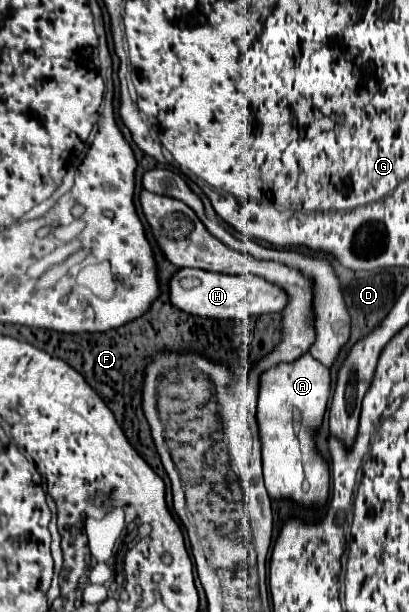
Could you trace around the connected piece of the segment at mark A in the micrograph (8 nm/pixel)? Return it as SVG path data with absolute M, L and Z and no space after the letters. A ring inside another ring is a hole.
M310 353L294 363L280 363L260 379L258 427L262 439L264 481L272 499L290 499L302 507L322 507L330 493L330 465L316 449L314 437L322 425L330 401L330 369ZM292 407L302 411L300 427L294 427Z

